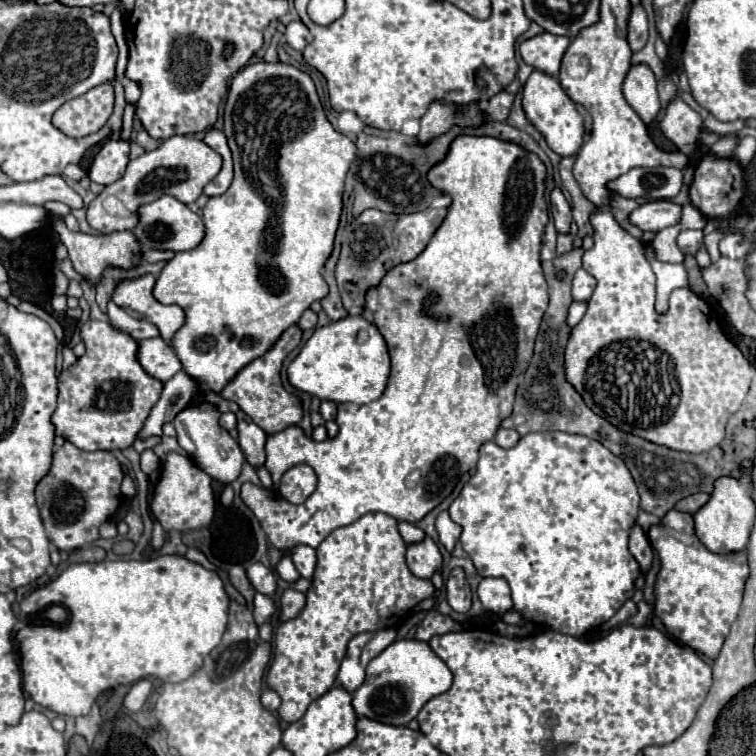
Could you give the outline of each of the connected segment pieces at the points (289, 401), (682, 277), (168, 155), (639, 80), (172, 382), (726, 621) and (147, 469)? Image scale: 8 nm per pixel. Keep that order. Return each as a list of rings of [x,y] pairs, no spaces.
[[[297,325],[289,327],[283,335],[281,335],[281,341],[277,341],[277,345],[265,353],[265,357],[259,357],[257,361],[251,361],[241,373],[237,373],[237,377],[221,391],[221,397],[223,399],[229,399],[229,401],[235,401],[245,413],[249,413],[249,417],[261,427],[265,429],[265,433],[279,433],[291,425],[297,425],[303,417],[303,409],[301,409],[301,401],[287,393],[281,385],[281,377],[279,377],[279,371],[281,371],[281,365],[283,365],[283,359],[287,353],[291,353],[301,341],[301,329]]]
[[[643,243],[643,251],[656,275],[655,307],[657,307],[657,313],[664,313],[668,308],[662,308],[662,303],[665,304],[665,299],[671,295],[671,291],[677,287],[687,287],[687,271],[683,265],[659,261],[655,257],[655,249],[651,247],[651,243]]]
[[[175,135],[163,141],[157,149],[143,153],[129,161],[125,175],[107,185],[101,195],[87,207],[87,221],[93,229],[103,233],[125,231],[137,225],[137,205],[155,201],[161,195],[173,195],[183,203],[193,203],[203,187],[221,171],[221,155],[193,135]]]
[[[647,65],[631,67],[623,83],[623,93],[627,103],[635,109],[635,113],[641,117],[645,125],[651,125],[657,119],[661,111],[661,101],[657,95],[657,79],[653,77],[653,71]]]
[[[179,371],[175,377],[171,377],[163,385],[163,393],[161,393],[157,405],[151,409],[151,413],[137,437],[139,439],[159,437],[161,425],[167,421],[173,421],[173,417],[181,409],[185,409],[185,405],[189,405],[191,399],[197,399],[197,397],[199,397],[197,383],[185,371]]]
[[[669,511],[661,525],[653,525],[649,539],[661,557],[661,571],[655,583],[655,615],[665,623],[671,637],[715,659],[741,607],[743,587],[749,577],[745,551],[729,555],[709,553],[695,535],[693,517],[679,511]]]
[[[145,449],[143,453],[140,455],[140,466],[141,466],[141,471],[149,477],[157,467],[161,465],[161,461],[159,461],[159,457],[151,451],[151,449]]]

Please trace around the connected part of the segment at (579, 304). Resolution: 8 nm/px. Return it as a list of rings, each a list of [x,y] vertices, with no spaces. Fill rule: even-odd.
[[[575,301],[569,309],[569,325],[575,327],[583,319],[585,311],[587,311],[587,301]]]

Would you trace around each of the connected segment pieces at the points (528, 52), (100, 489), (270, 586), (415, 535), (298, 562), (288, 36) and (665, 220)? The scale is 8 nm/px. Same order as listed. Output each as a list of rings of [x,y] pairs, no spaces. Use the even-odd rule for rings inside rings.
[[[541,33],[537,37],[531,37],[519,45],[519,53],[523,61],[537,71],[543,71],[551,77],[559,75],[559,65],[565,49],[569,47],[569,37],[557,37],[551,33]]]
[[[65,441],[63,447],[53,453],[51,469],[37,485],[37,487],[41,487],[39,495],[43,497],[43,501],[39,503],[39,509],[41,509],[41,519],[43,519],[49,541],[59,551],[71,553],[71,551],[99,539],[99,525],[109,521],[113,517],[113,513],[117,511],[117,507],[119,507],[121,481],[123,481],[123,471],[121,471],[121,465],[119,465],[119,461],[115,459],[113,453],[109,453],[109,451],[93,451],[93,453],[89,453],[89,451],[77,449],[73,443]]]
[[[251,563],[247,567],[247,577],[249,577],[251,585],[263,595],[273,595],[277,589],[275,573],[269,567],[265,567],[263,563]]]
[[[405,521],[399,523],[399,533],[401,533],[401,537],[403,537],[403,541],[405,541],[407,545],[419,543],[419,541],[425,539],[425,531],[421,531],[419,527],[415,527],[415,525],[411,525],[411,523],[405,523]]]
[[[299,545],[295,549],[291,549],[291,559],[297,567],[297,571],[301,573],[301,577],[305,579],[313,579],[313,571],[317,565],[317,557],[315,557],[315,549],[307,547],[307,545]]]
[[[293,21],[287,25],[285,29],[285,41],[297,49],[297,51],[303,51],[305,45],[311,41],[311,35],[309,35],[309,29],[301,23],[301,21]]]
[[[647,201],[631,213],[631,223],[641,231],[661,231],[665,227],[677,225],[681,219],[681,205],[671,201]]]

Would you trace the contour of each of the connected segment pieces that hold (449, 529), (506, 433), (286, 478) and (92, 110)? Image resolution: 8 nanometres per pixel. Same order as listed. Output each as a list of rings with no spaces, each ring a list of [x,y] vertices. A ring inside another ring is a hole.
[[[441,511],[437,517],[437,533],[439,533],[439,541],[445,545],[445,549],[453,551],[455,543],[459,541],[461,527],[455,521],[451,521],[447,511]]]
[[[499,429],[495,435],[495,443],[503,449],[513,447],[517,441],[519,441],[519,433],[515,429]]]
[[[295,465],[281,479],[281,495],[291,503],[303,503],[315,487],[317,475],[309,465]]]
[[[110,83],[67,101],[53,115],[53,125],[69,137],[85,137],[99,131],[112,114],[114,90]]]

